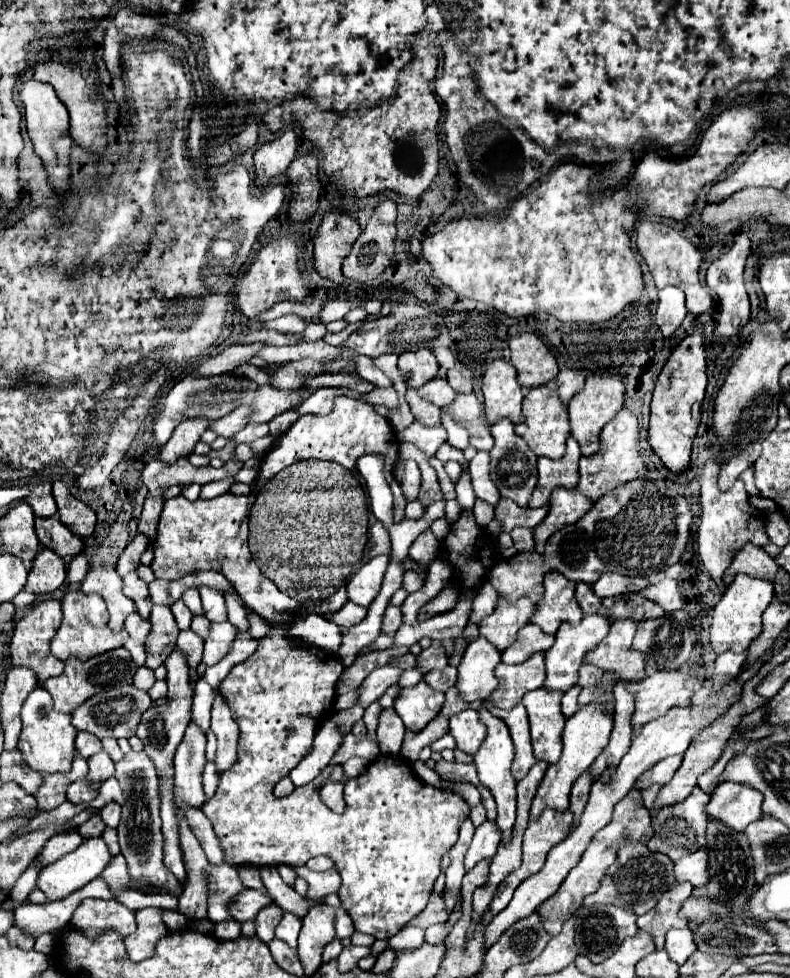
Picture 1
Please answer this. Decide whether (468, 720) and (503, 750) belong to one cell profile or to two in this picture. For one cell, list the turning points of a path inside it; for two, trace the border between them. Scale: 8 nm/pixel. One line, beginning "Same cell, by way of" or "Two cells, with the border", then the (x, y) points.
Two cells, with the border (473, 755), (476, 754), (478, 748), (480, 748), (482, 742), (484, 742), (487, 736), (486, 725), (480, 720), (478, 710)

